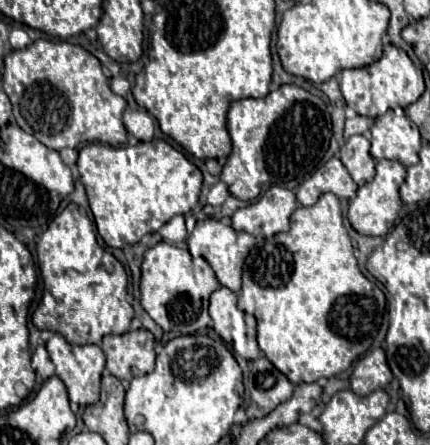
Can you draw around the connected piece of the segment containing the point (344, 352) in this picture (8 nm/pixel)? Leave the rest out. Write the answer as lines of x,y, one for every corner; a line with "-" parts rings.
327,192
313,206
299,206
291,216
291,228
287,232
265,238
249,252
237,306
257,318
259,348
293,384
317,382
319,378
341,374
371,346
385,314
385,296
357,266
335,194

